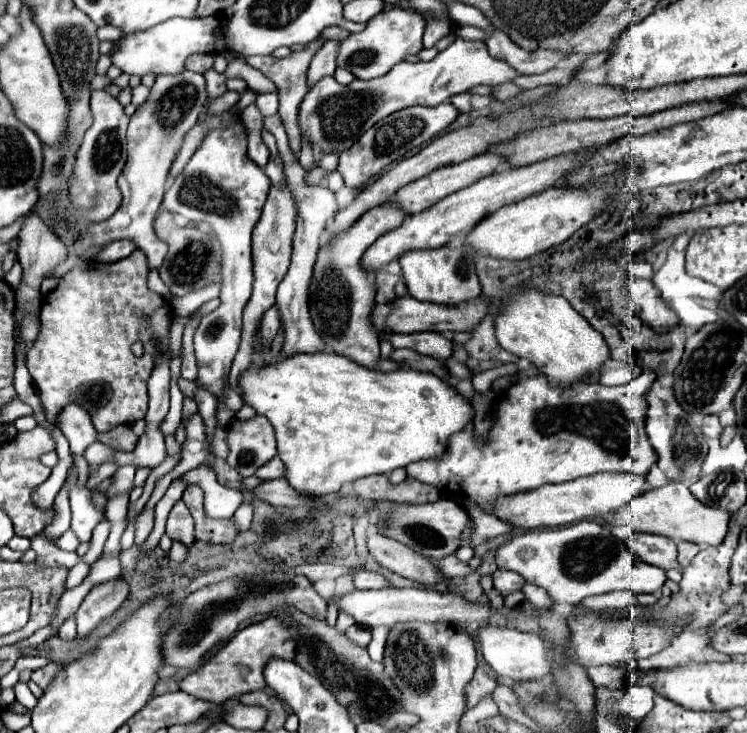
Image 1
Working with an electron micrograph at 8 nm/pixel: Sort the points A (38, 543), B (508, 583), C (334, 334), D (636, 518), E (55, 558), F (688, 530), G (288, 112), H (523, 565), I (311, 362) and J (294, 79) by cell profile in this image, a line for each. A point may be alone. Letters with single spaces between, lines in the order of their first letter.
A E
B
C
D F
G J
H
I

